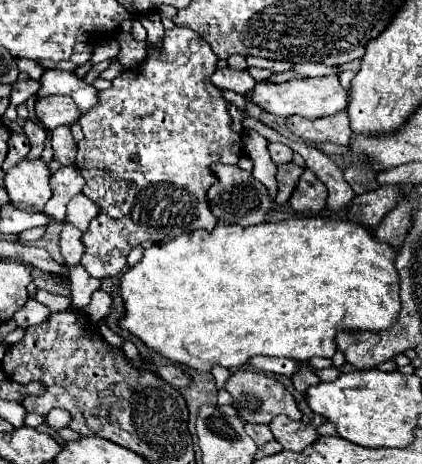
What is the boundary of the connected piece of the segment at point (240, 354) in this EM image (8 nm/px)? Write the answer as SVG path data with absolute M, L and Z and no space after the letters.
M303 217L303 219L289 219L289 221L277 221L277 223L261 223L261 225L255 225L255 227L217 225L211 233L209 233L209 231L203 231L203 229L197 229L197 231L191 231L191 233L187 233L187 235L175 237L175 239L171 239L171 241L167 241L167 243L157 243L157 245L145 249L143 259L141 259L135 267L129 267L129 271L125 271L123 277L121 277L121 287L119 287L119 291L121 291L123 305L125 305L125 315L117 321L117 325L119 325L121 329L133 333L133 335L135 335L137 339L141 339L151 351L159 353L161 357L169 359L169 361L175 363L175 365L185 365L185 367L189 367L189 369L193 369L193 371L197 371L197 373L209 373L215 365L221 365L221 367L225 367L225 369L241 367L241 365L245 365L245 363L247 363L251 357L255 357L255 355L289 357L289 359L297 359L297 361L309 361L309 359L313 359L313 357L333 357L333 343L335 343L335 335L337 335L339 331L359 331L359 329L381 331L381 329L389 329L389 327L395 323L397 315L399 315L399 285L397 285L397 281L399 281L399 275L397 275L397 269L395 269L395 251L391 251L391 247L387 247L387 245L375 241L375 237L371 235L369 229L365 231L365 227L355 225L355 223L349 223L349 221L335 223L335 221L329 221L329 219L325 219L325 217Z

